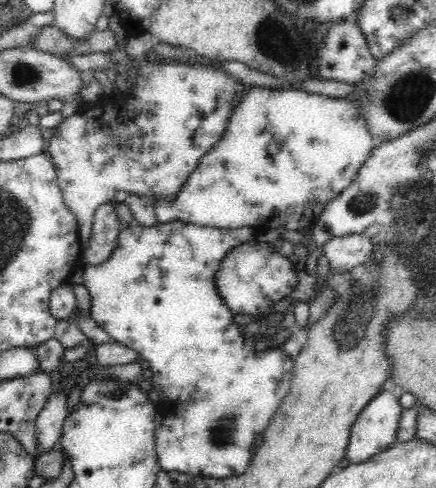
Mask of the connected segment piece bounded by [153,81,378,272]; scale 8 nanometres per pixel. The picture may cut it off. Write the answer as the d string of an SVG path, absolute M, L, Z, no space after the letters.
M240 81L242 85L244 85L244 92L242 92L242 98L240 98L240 102L232 108L232 112L230 112L230 116L228 116L228 122L226 122L226 128L227 130L224 130L222 132L222 136L220 136L220 140L214 144L214 147L209 151L206 152L205 156L202 156L201 162L198 164L198 167L191 172L191 174L188 176L188 179L186 180L186 183L180 188L180 191L170 200L167 199L155 199L153 202L153 209L156 216L156 219L158 220L158 224L170 224L170 222L184 222L185 224L194 224L195 226L198 226L199 228L218 228L220 230L236 230L238 228L257 228L259 231L266 230L270 231L273 229L280 229L284 228L286 230L290 230L290 232L296 232L300 233L300 242L298 244L294 244L294 248L292 252L287 256L288 259L290 259L290 264L292 264L292 267L294 269L299 271L302 271L305 266L306 258L308 258L308 255L312 250L309 250L309 238L313 238L314 233L314 224L318 222L318 218L322 216L322 212L324 212L324 207L327 207L327 204L334 200L334 198L338 198L338 196L342 196L342 192L346 192L350 186L352 186L352 182L355 181L356 176L358 176L358 171L360 171L360 168L366 164L366 160L370 158L370 153L374 152L374 148L376 148L377 141L374 140L373 136L371 135L371 132L368 130L366 119L363 118L363 104L359 102L359 100L353 100L353 99L333 99L324 95L314 94L314 93L307 93L304 91L300 91L298 88L288 88L288 89L280 89L280 88L270 88L269 86L247 86L247 84L243 84L243 82Z

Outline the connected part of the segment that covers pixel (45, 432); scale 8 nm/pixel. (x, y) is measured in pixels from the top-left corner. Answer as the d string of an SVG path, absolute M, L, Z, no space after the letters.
M56 389L56 394L49 396L38 415L35 438L40 453L50 452L60 444L63 424L69 414L66 410L66 399L66 391L58 392Z

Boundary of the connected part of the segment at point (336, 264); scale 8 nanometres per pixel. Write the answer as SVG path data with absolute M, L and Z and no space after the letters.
M349 234L332 237L323 247L323 255L330 261L330 266L338 272L350 272L354 266L363 264L373 245L363 234Z

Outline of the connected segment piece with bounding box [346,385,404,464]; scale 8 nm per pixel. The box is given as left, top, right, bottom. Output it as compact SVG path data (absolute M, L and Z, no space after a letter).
M382 388L378 390L378 394L362 408L355 424L353 425L350 435L349 445L346 451L346 457L351 463L361 463L372 456L385 451L394 443L394 438L398 431L398 426L403 411L400 405L400 398L397 398L393 393Z

